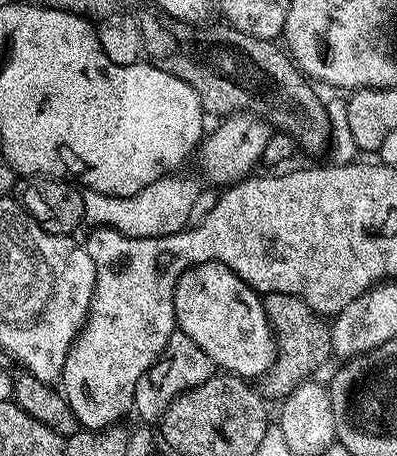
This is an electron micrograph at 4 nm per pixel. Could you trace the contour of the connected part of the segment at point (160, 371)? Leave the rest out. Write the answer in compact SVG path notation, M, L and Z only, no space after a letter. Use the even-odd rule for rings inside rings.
M180 329L170 330L163 353L153 362L151 369L147 369L143 377L139 377L139 385L135 385L133 398L135 415L146 424L156 424L165 415L169 403L175 401L175 397L190 391L192 387L203 385L203 381L207 381L214 374L215 368L211 357L207 357L207 353L199 349L198 343L191 341L191 337L187 337L187 333L183 333Z

